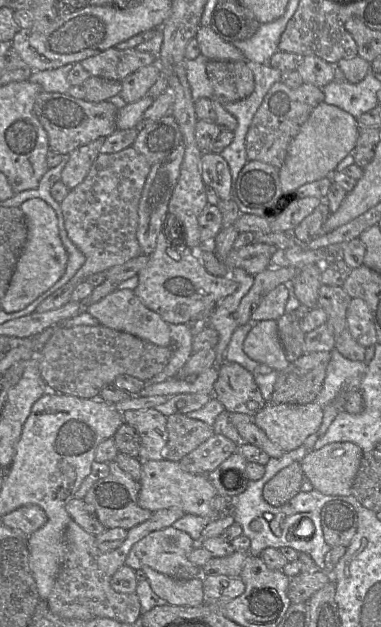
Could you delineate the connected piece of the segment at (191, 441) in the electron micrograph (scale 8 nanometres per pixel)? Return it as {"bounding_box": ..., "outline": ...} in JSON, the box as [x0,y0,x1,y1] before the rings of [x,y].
{"bounding_box":[162,413,215,462],"outline":[[[180,413],[167,416],[166,428],[168,438],[162,457],[177,462],[215,433],[212,425]]]}

